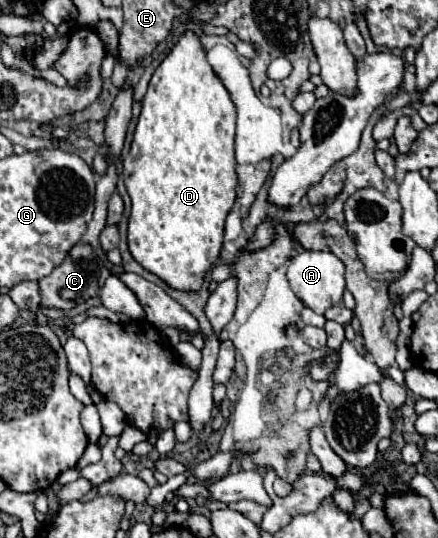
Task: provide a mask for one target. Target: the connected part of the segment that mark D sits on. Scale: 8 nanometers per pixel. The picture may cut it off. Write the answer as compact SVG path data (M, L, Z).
M187 31L163 63L155 69L149 89L141 101L143 109L133 133L129 157L123 161L125 187L133 209L129 215L129 251L133 259L163 279L177 291L197 293L203 285L205 273L213 267L223 245L225 217L235 203L235 107L221 85L219 77L209 69L205 51L199 39Z

